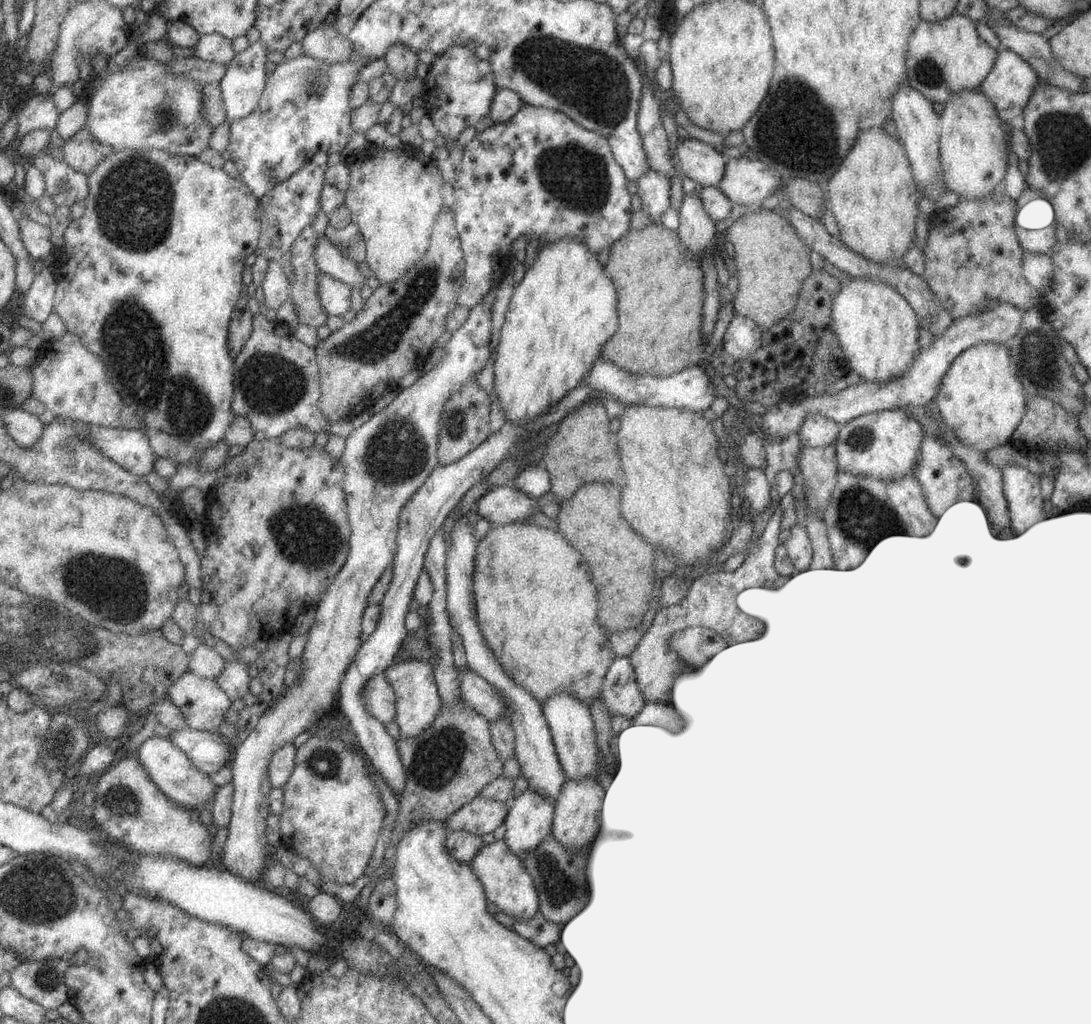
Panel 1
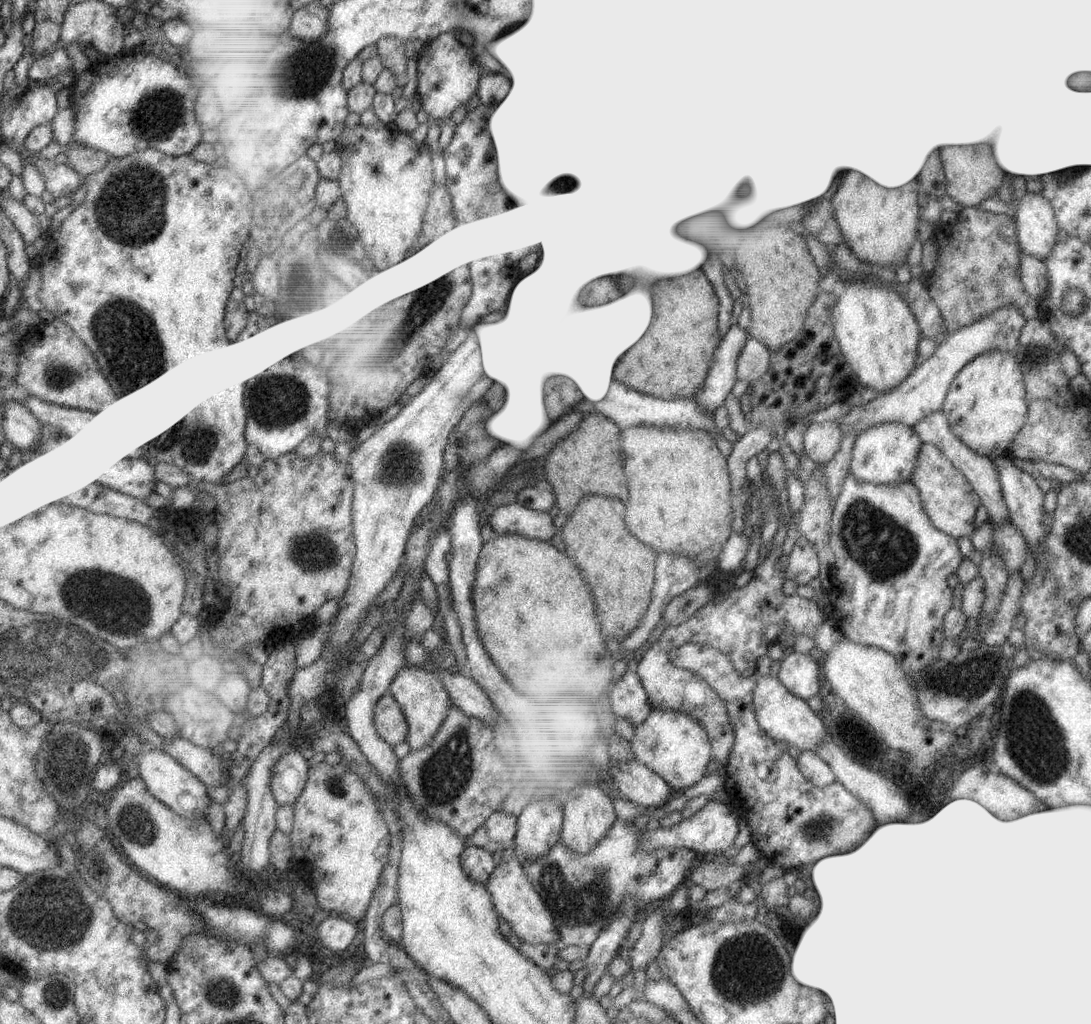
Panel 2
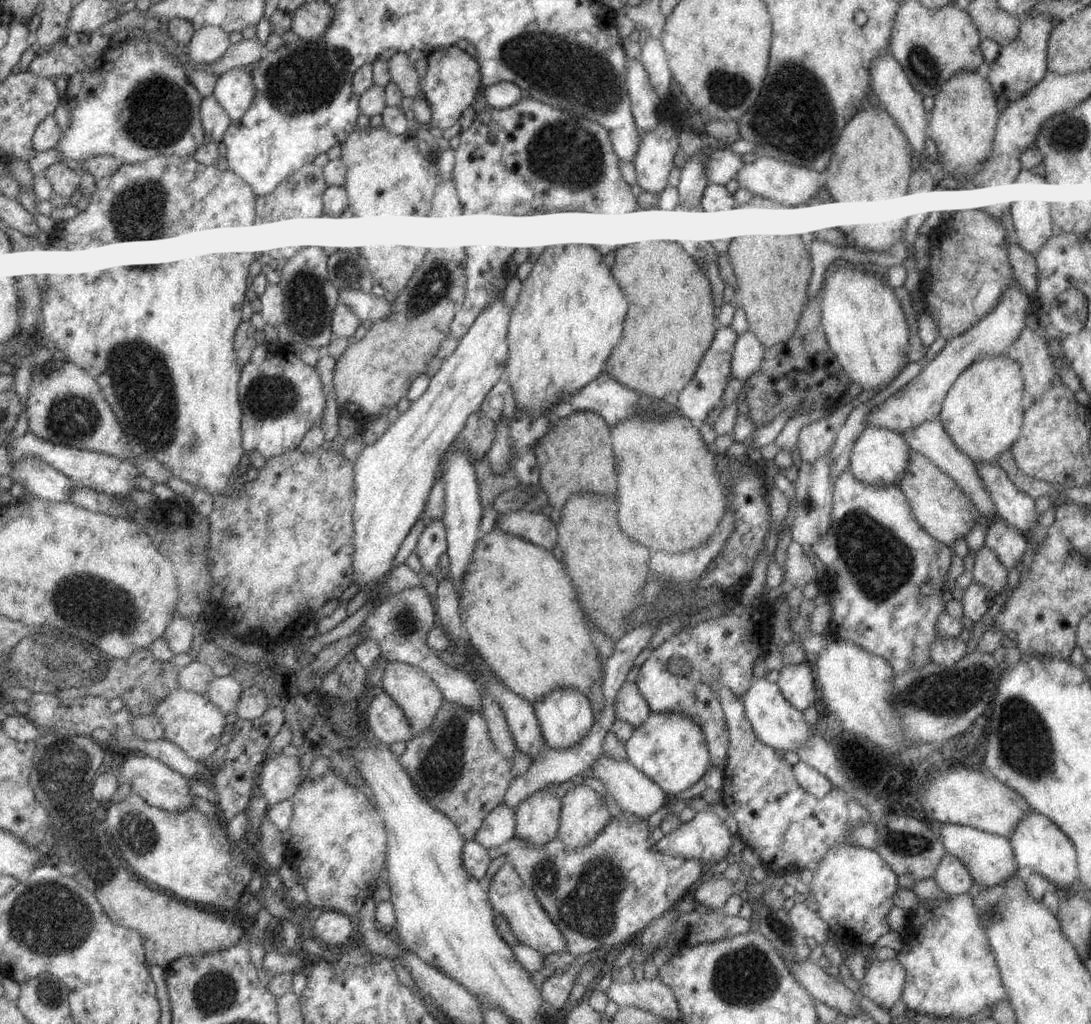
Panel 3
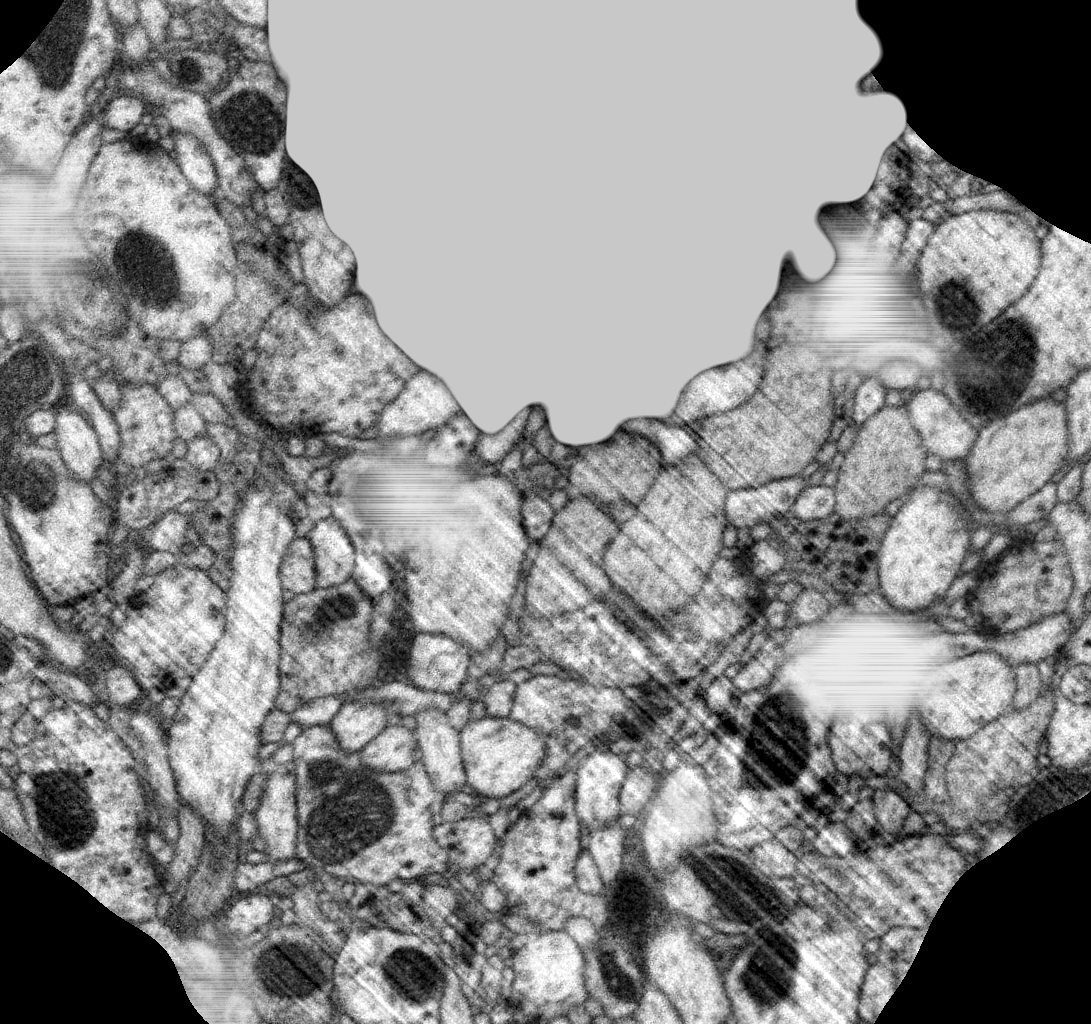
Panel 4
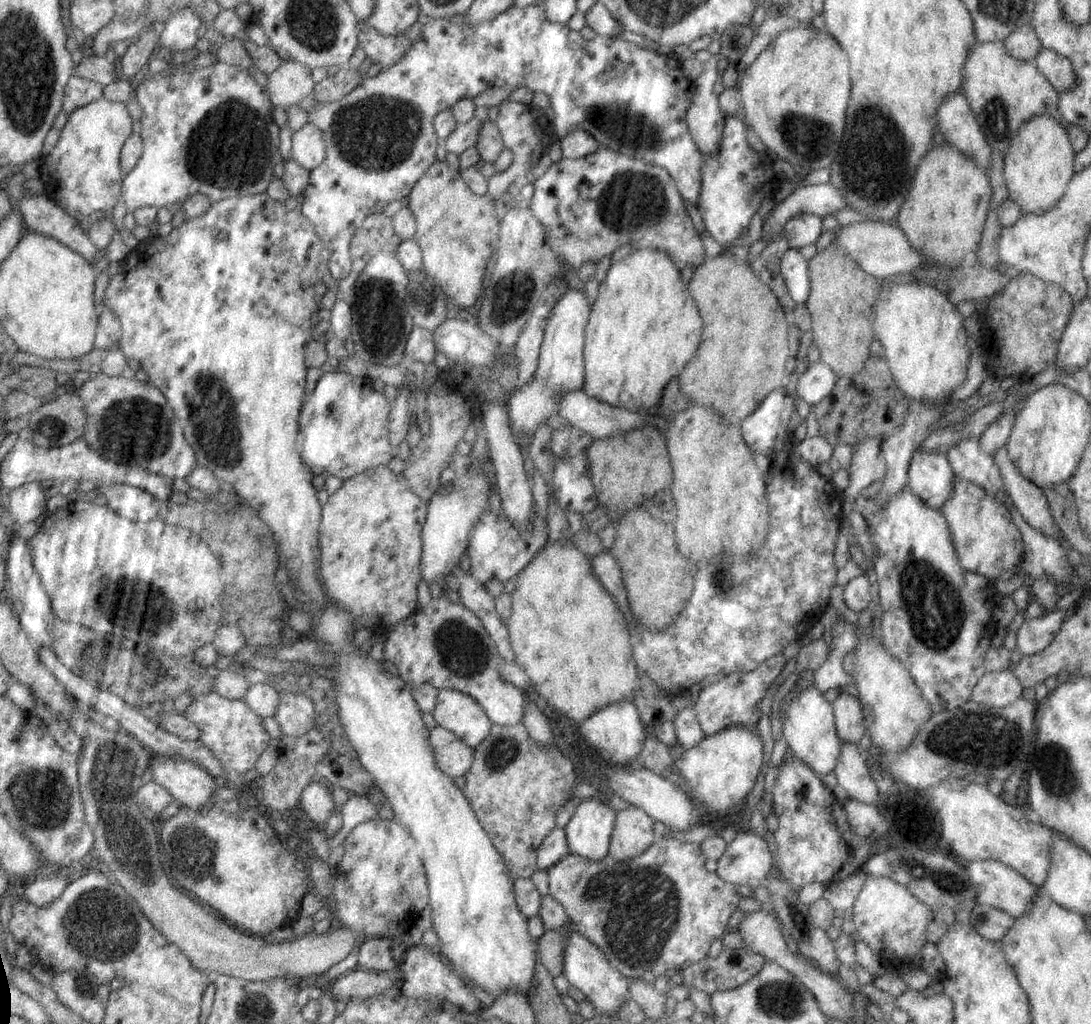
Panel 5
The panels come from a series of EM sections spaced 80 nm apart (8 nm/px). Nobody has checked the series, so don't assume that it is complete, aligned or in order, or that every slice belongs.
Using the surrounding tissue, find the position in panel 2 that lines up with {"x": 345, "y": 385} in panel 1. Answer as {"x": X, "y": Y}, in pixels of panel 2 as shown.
{"x": 350, "y": 400}

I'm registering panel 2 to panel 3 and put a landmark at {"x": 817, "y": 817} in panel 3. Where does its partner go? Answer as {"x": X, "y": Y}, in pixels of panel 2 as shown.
{"x": 819, "y": 806}

